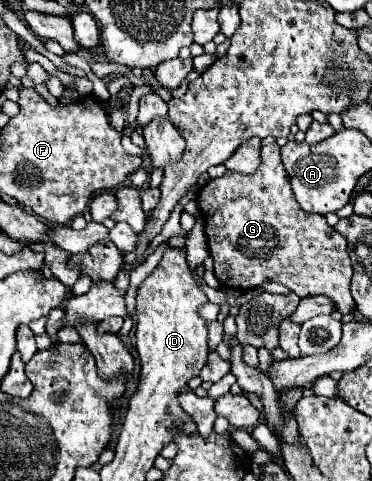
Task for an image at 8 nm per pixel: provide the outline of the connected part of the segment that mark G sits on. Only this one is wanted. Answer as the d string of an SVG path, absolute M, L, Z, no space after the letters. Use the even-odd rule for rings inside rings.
M271 143L261 147L261 165L253 175L243 175L237 171L227 171L219 179L211 179L197 195L199 211L205 219L205 235L211 257L215 261L215 277L223 287L229 289L253 289L263 281L277 281L287 289L295 291L299 297L325 295L335 303L335 309L343 315L355 313L355 301L351 297L351 261L347 255L347 241L333 227L327 225L325 217L317 213L307 213L295 201L289 187L289 177L281 167L279 145Z

